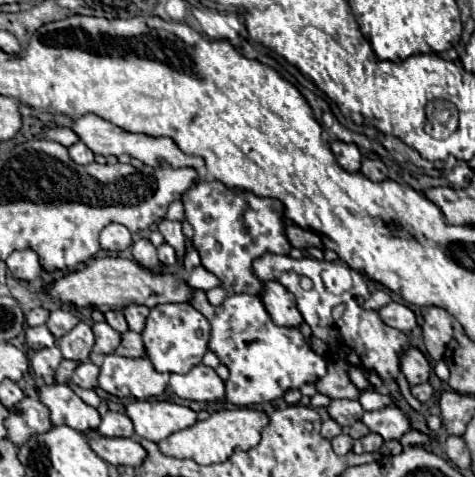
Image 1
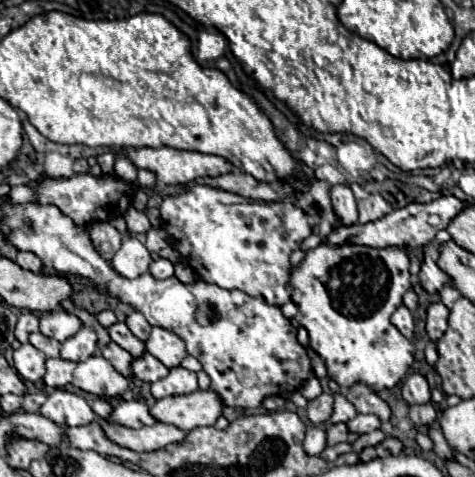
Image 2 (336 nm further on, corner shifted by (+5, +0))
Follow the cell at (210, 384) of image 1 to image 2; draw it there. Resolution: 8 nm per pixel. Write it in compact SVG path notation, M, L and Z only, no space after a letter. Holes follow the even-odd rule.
M174 367L170 369L170 375L152 383L150 393L154 399L164 399L168 395L188 395L198 389L196 373L190 373L188 369Z

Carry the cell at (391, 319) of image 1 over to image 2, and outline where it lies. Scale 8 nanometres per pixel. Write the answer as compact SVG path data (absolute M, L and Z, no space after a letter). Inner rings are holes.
M398 307L396 311L394 311L394 315L392 315L392 323L398 327L398 331L404 335L404 337L408 337L408 339L412 339L412 335L414 335L414 317L412 317L412 313L408 311L408 307Z

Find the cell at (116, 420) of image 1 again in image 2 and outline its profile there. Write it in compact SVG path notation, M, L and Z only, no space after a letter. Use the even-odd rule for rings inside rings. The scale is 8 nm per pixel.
M120 401L114 407L114 413L108 417L112 423L120 423L124 427L132 427L132 429L140 429L144 425L154 425L158 423L152 415L150 415L150 407L144 401Z

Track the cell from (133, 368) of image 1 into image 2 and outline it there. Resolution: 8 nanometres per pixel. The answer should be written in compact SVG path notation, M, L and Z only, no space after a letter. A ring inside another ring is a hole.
M94 355L76 365L72 385L92 395L118 397L128 389L128 379L122 377L102 355Z

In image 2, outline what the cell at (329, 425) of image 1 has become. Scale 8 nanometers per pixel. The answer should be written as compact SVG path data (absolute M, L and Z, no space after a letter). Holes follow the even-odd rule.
M310 427L306 431L306 439L302 441L302 447L308 455L320 455L326 447L326 433L320 427Z

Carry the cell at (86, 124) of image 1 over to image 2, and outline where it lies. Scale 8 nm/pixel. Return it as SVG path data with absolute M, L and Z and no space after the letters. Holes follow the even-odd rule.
M160 147L160 149L124 149L124 153L136 167L140 169L148 169L154 171L158 181L164 185L186 185L198 177L218 177L224 173L232 173L236 171L236 167L226 161L224 157L216 157L216 155L206 155L206 153L198 153L198 151L180 151L180 149L172 149L172 147Z

